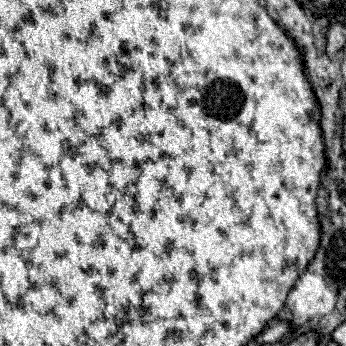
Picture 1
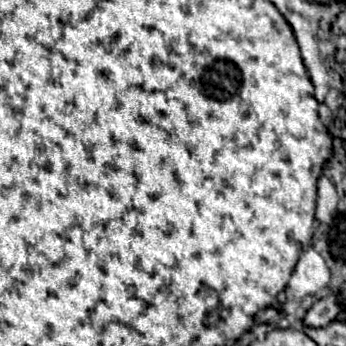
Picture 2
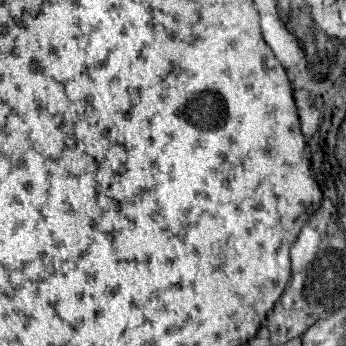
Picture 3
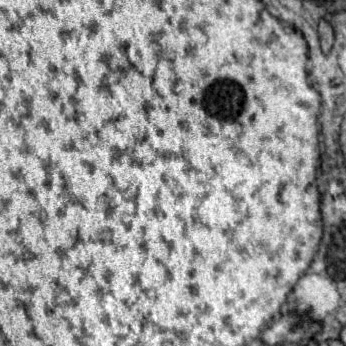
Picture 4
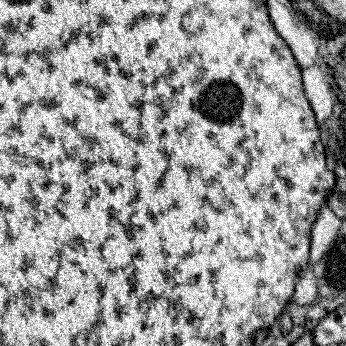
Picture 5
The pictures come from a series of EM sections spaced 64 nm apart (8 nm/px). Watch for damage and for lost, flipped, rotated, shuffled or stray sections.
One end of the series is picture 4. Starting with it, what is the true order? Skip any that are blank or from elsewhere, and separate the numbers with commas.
4, 1, 2, 5, 3

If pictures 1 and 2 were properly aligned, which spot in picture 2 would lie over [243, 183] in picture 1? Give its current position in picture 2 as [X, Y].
[244, 162]

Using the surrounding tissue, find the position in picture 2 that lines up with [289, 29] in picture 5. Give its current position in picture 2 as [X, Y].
[288, 7]

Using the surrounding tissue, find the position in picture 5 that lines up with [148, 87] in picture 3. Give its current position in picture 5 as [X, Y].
[161, 81]

